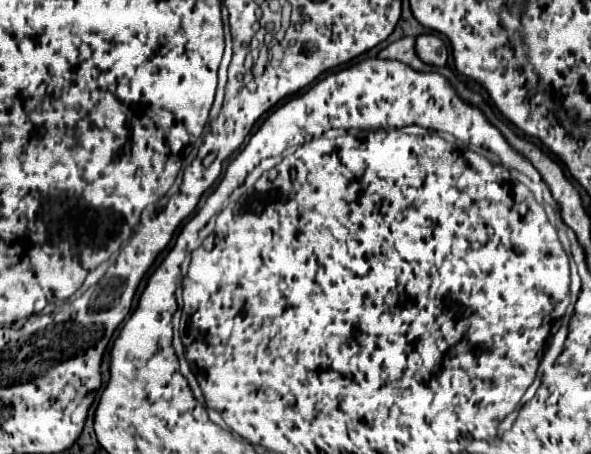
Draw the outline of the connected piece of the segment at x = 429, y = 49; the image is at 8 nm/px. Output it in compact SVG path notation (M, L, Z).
M420 35L416 39L416 55L422 63L442 67L448 61L446 43L438 35Z

